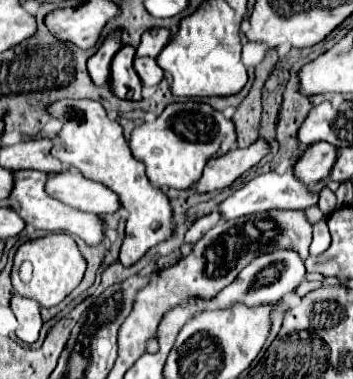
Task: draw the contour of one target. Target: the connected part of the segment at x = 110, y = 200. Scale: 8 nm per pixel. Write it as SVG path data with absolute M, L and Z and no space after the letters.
M78 170L48 174L44 188L46 192L50 192L50 196L84 212L104 214L116 212L120 208L118 196L112 190L108 190L96 180L82 176Z

